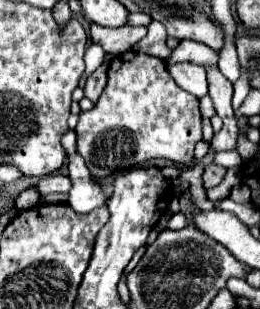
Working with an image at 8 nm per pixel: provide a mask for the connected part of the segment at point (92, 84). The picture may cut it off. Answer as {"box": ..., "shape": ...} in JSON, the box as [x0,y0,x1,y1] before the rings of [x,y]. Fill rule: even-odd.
{"box":[83,64,107,102],"shape":[[[101,64],[95,72],[91,72],[91,74],[87,76],[85,86],[83,86],[85,96],[87,96],[89,100],[97,102],[97,98],[101,96],[101,90],[105,88],[105,84],[107,84],[107,66]]]}

